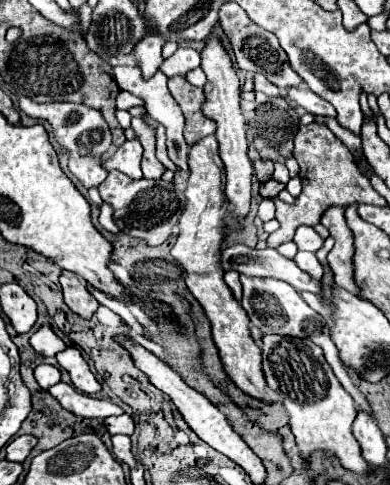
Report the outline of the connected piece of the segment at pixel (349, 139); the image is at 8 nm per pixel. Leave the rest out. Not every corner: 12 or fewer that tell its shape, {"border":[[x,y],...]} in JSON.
{"border":[[313,115],[325,123],[353,154],[361,150],[359,136],[341,127],[335,118]]}

